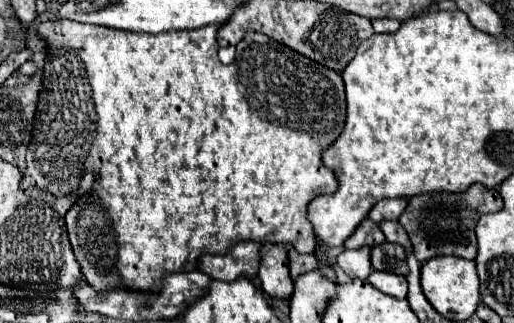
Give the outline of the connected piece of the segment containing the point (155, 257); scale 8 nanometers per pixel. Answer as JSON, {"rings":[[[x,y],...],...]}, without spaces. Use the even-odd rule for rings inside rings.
{"rings":[[[49,19],[49,21],[43,21],[37,25],[37,33],[41,35],[41,39],[47,43],[47,59],[45,59],[45,67],[43,67],[43,87],[41,87],[41,93],[39,93],[39,101],[37,101],[37,111],[35,111],[35,123],[33,123],[33,133],[31,133],[31,143],[27,145],[27,169],[25,169],[25,177],[31,181],[31,185],[37,185],[53,195],[75,195],[77,193],[77,187],[79,187],[79,181],[83,177],[83,171],[95,171],[95,183],[91,187],[89,193],[83,193],[83,197],[71,207],[71,211],[67,213],[65,217],[65,223],[67,223],[67,233],[69,233],[69,241],[71,241],[71,247],[73,247],[73,253],[81,265],[81,271],[87,279],[87,283],[93,287],[93,289],[103,289],[105,287],[105,279],[109,279],[111,275],[119,279],[121,285],[127,285],[131,289],[139,289],[139,291],[149,291],[149,289],[155,289],[159,287],[159,281],[165,273],[171,273],[171,271],[191,271],[191,269],[197,269],[197,259],[199,255],[203,253],[225,253],[229,245],[233,245],[233,241],[257,241],[257,243],[291,243],[299,253],[315,253],[315,245],[317,245],[317,237],[313,233],[313,225],[311,221],[307,219],[307,205],[311,199],[315,199],[317,195],[323,195],[323,193],[335,193],[337,191],[337,179],[333,175],[331,169],[327,169],[323,163],[321,163],[321,151],[325,147],[329,147],[341,133],[343,125],[345,125],[345,85],[343,85],[343,79],[337,71],[331,71],[311,59],[307,59],[305,55],[299,55],[297,51],[293,49],[287,49],[287,45],[279,45],[275,39],[263,35],[263,33],[257,33],[253,35],[253,31],[245,33],[245,39],[237,43],[237,55],[235,55],[235,61],[229,63],[229,65],[223,65],[217,57],[217,37],[215,37],[215,27],[201,27],[201,29],[195,29],[195,31],[171,31],[171,33],[163,33],[163,35],[147,35],[147,33],[129,33],[129,31],[119,31],[119,29],[109,29],[109,27],[99,27],[99,25],[85,25],[85,23],[77,23],[77,21],[69,21],[69,19]]]}

